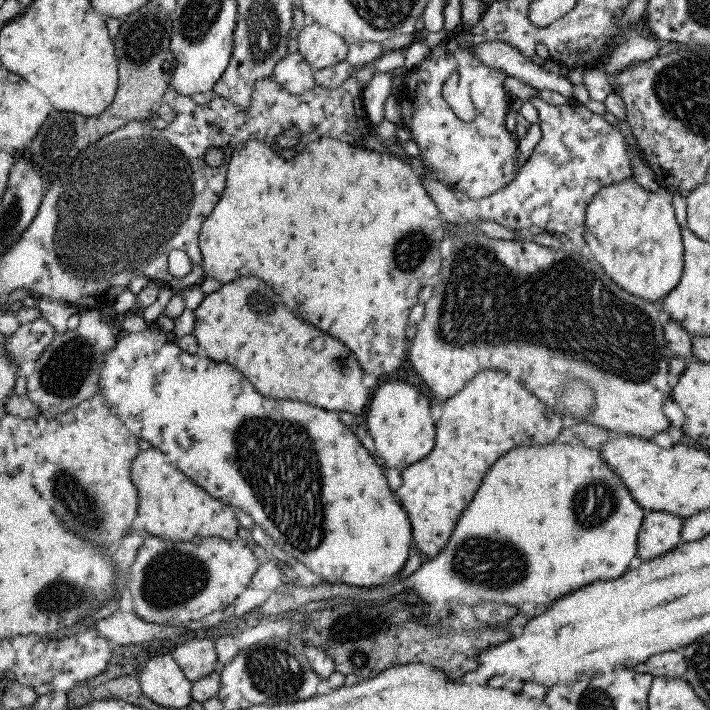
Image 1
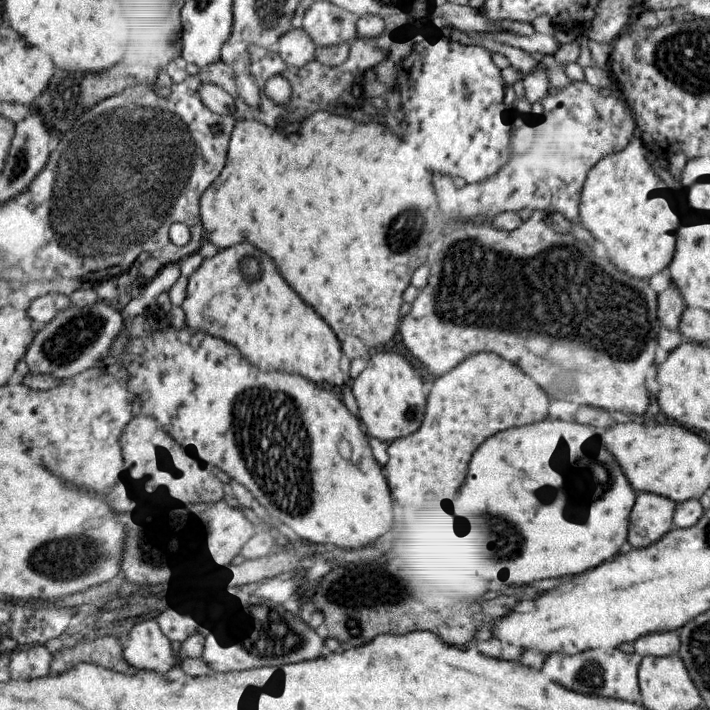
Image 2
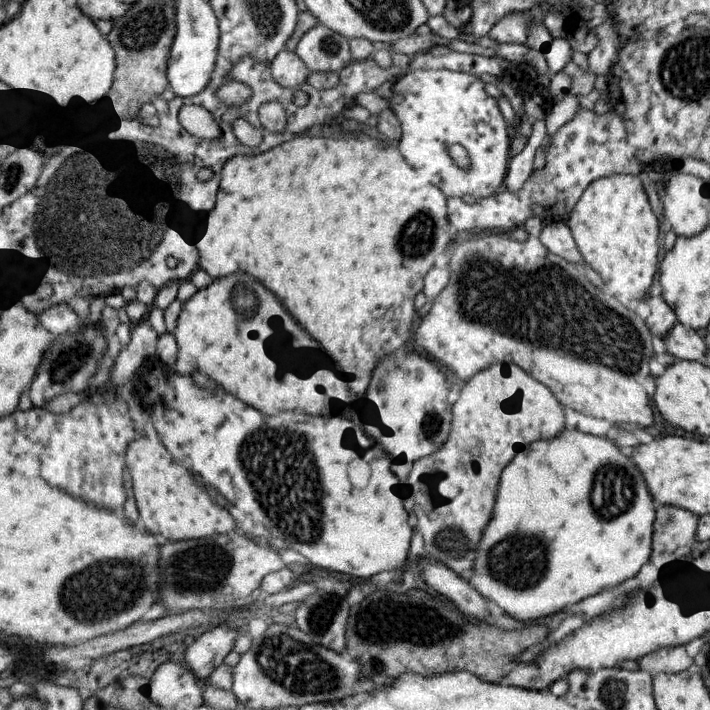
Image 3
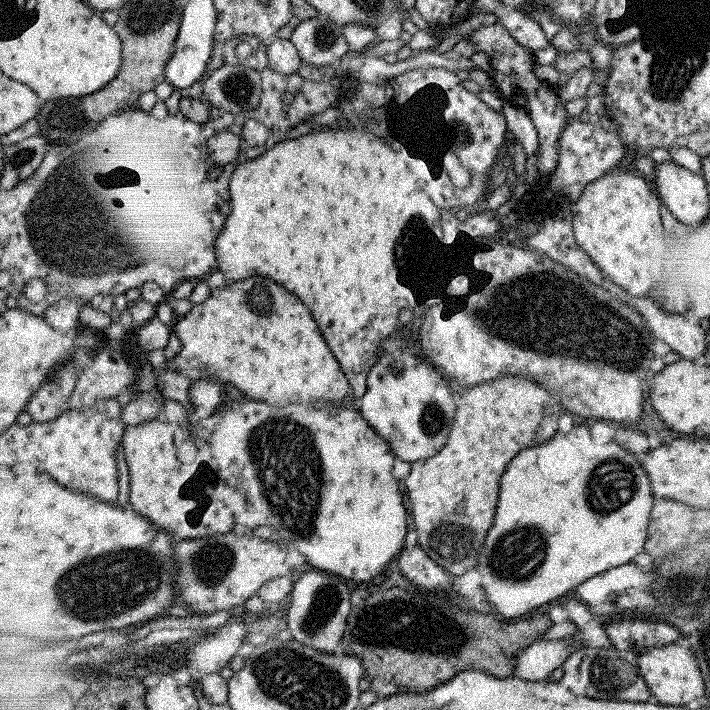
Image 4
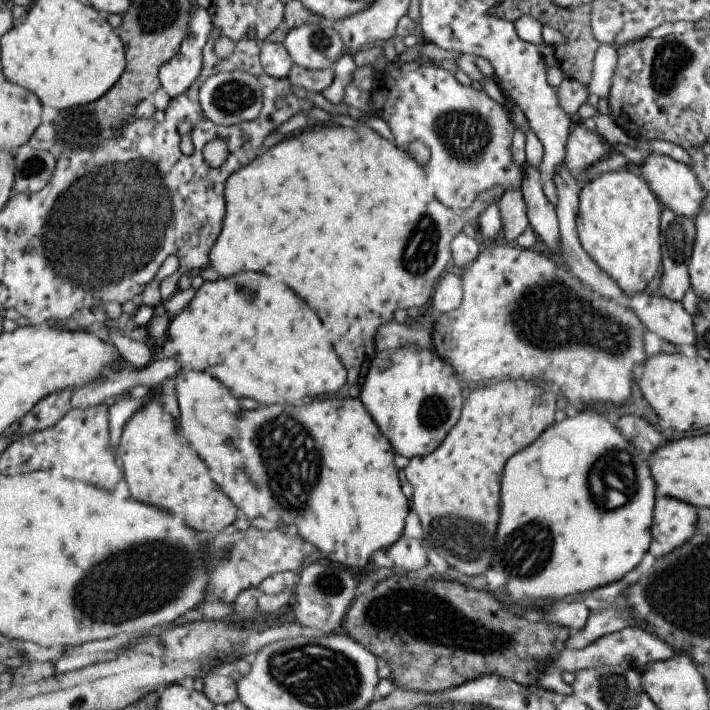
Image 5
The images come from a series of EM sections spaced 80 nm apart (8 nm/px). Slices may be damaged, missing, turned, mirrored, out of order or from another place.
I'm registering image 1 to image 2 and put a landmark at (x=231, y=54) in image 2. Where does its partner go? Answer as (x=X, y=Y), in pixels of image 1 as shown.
(x=225, y=78)

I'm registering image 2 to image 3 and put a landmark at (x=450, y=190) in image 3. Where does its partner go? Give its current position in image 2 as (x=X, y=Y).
(x=446, y=181)

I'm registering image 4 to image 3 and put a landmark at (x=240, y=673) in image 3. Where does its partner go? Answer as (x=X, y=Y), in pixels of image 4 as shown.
(x=231, y=686)

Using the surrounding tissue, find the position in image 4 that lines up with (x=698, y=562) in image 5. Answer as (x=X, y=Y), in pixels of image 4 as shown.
(x=696, y=553)

